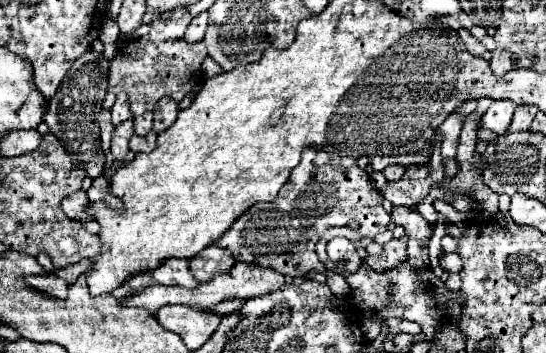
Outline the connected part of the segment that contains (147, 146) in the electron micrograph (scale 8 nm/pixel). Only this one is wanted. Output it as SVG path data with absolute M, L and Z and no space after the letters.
M150 131L146 137L134 135L130 139L130 151L134 151L134 153L150 153L154 149L154 145L156 145L156 137L158 135L154 131Z

